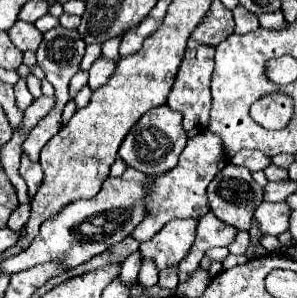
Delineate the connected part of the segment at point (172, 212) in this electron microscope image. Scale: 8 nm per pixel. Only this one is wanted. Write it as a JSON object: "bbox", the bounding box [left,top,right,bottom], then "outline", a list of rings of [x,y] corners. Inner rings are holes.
{"bbox":[132,132,230,242],"outline":[[[202,132],[198,136],[194,136],[192,140],[188,140],[184,152],[180,154],[180,162],[174,170],[156,176],[154,184],[150,186],[150,196],[148,196],[148,212],[144,222],[140,222],[140,226],[136,226],[136,230],[132,232],[132,238],[136,238],[138,242],[150,240],[158,230],[162,230],[166,226],[166,222],[174,220],[174,218],[202,218],[204,216],[204,202],[208,202],[206,196],[206,188],[212,182],[212,178],[228,164],[230,160],[224,154],[224,146],[220,144],[220,136],[212,134],[212,132]]]}

